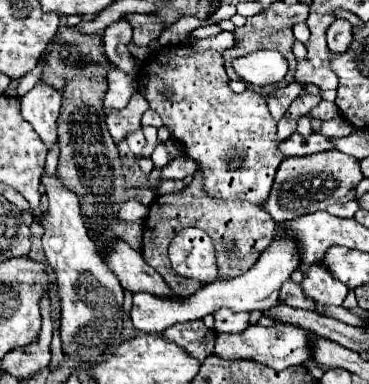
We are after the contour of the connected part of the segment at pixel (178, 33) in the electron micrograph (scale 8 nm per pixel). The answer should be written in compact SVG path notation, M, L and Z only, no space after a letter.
M182 17L177 23L174 23L161 33L157 43L161 47L178 45L184 39L189 38L193 29L207 25L211 25L208 19L201 20L195 17Z

